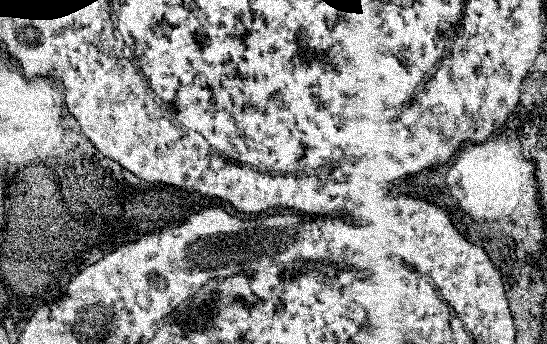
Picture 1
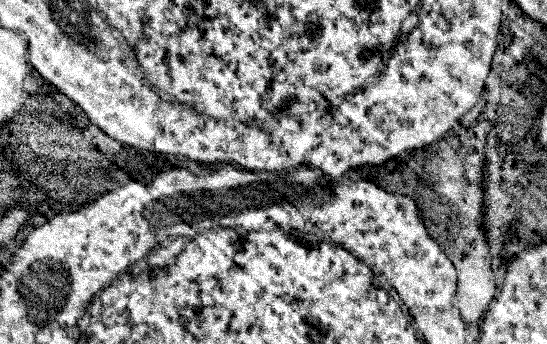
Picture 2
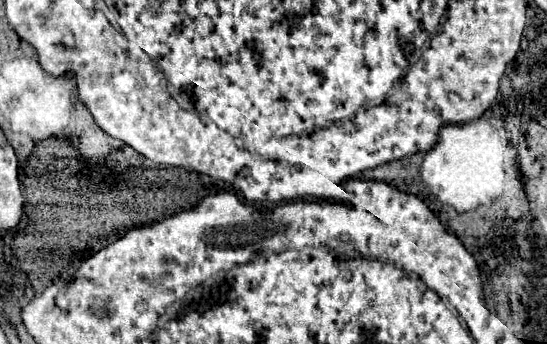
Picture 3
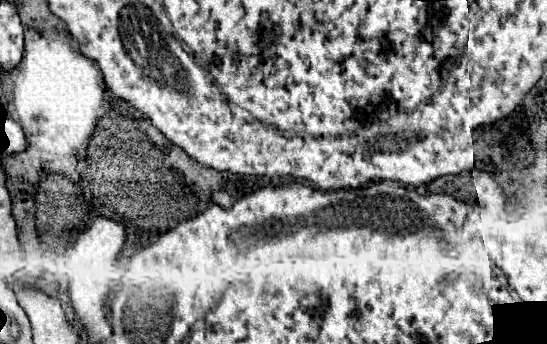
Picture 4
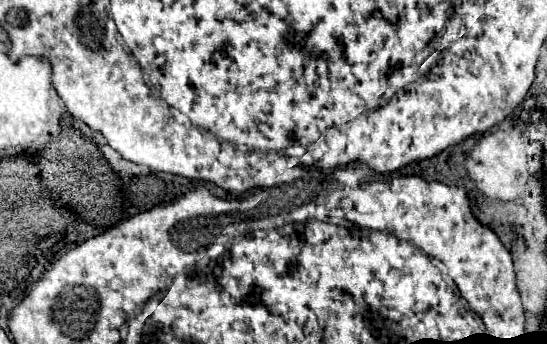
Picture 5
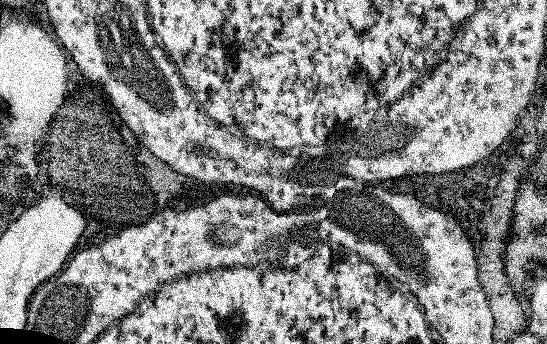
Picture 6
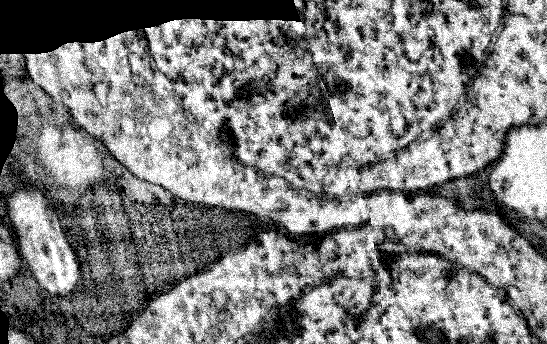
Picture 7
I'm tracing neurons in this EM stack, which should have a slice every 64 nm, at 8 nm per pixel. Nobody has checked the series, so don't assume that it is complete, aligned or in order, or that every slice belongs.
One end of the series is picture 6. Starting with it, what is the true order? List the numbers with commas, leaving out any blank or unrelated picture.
6, 4, 2, 5, 1, 3, 7

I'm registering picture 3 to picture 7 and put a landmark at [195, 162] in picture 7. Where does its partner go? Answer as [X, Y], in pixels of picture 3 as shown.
[155, 119]

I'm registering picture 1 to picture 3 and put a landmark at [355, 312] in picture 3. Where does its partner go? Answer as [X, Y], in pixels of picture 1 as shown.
[343, 327]

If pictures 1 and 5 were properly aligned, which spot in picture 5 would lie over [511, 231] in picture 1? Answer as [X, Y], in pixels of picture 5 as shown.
[521, 218]

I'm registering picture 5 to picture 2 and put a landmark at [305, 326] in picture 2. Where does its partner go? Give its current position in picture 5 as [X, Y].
[365, 318]

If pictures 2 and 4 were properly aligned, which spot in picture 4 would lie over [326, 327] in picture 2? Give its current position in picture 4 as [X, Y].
[431, 341]

